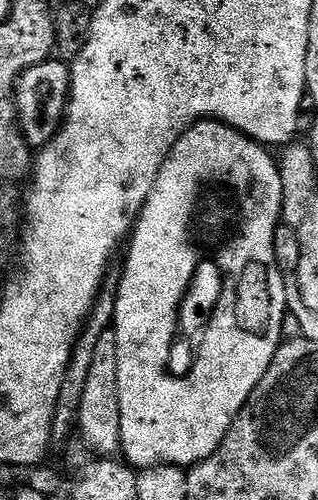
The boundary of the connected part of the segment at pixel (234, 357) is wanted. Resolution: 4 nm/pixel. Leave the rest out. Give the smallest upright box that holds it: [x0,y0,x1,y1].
[112,121,288,469]

